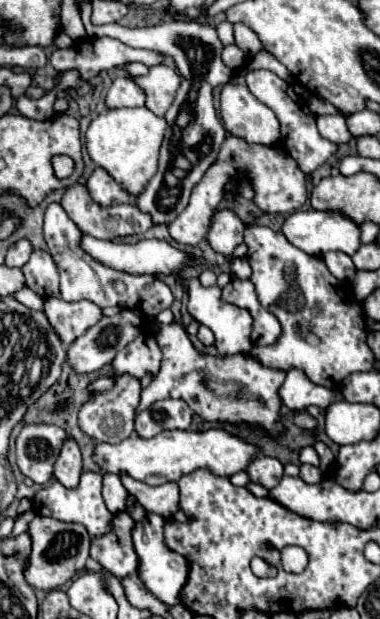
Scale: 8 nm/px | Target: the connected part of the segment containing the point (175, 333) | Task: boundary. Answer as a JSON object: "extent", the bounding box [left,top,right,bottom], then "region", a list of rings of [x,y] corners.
{"extent":[136,323,286,437],"region":[[[178,323],[160,325],[156,329],[156,341],[162,347],[162,367],[154,379],[154,385],[142,390],[140,407],[136,415],[151,407],[154,401],[164,397],[182,399],[188,407],[198,413],[204,421],[220,421],[232,425],[250,425],[264,429],[270,437],[278,437],[284,433],[284,423],[280,419],[282,399],[278,395],[280,385],[286,379],[286,373],[280,369],[268,369],[260,365],[252,355],[228,355],[226,361],[218,361],[218,357],[200,353],[190,337],[184,333],[184,327]]]}

